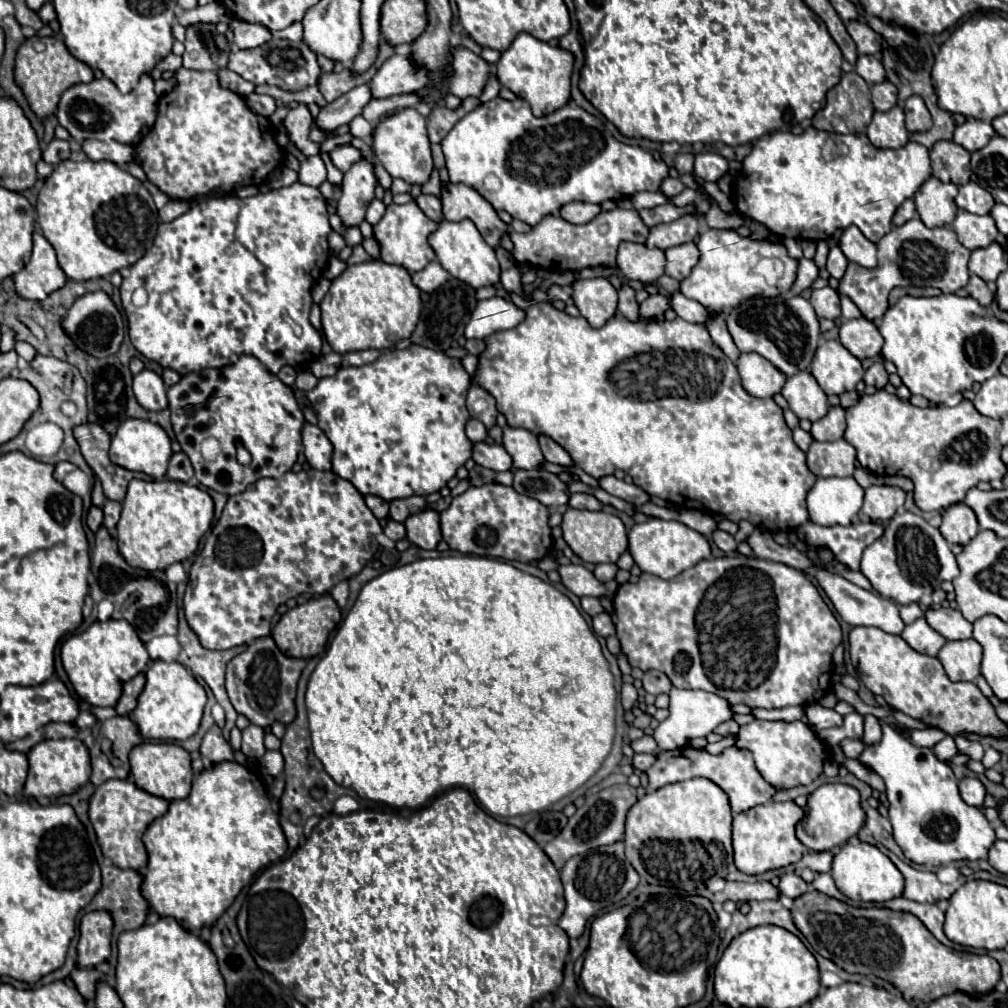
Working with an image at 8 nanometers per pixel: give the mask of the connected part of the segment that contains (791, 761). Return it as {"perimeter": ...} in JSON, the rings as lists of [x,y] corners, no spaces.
{"perimeter":[[[752,720],[740,726],[734,744],[738,748],[748,748],[748,752],[754,754],[756,770],[776,790],[790,790],[800,784],[814,782],[822,774],[824,762],[830,760],[828,746],[816,736],[816,732],[812,732],[812,728],[808,728],[808,724],[800,720],[796,722]]]}

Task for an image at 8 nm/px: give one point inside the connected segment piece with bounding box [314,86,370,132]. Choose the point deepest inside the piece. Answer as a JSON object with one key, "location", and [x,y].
{"location":[334,114]}

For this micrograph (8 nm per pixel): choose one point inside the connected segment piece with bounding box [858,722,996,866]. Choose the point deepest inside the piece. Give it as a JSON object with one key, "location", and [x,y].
{"location":[919,787]}

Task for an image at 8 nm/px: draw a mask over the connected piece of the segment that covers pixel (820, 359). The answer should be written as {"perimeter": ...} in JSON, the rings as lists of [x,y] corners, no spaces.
{"perimeter":[[[828,340],[818,346],[810,372],[820,388],[830,396],[854,390],[864,376],[864,366],[840,342]]]}

